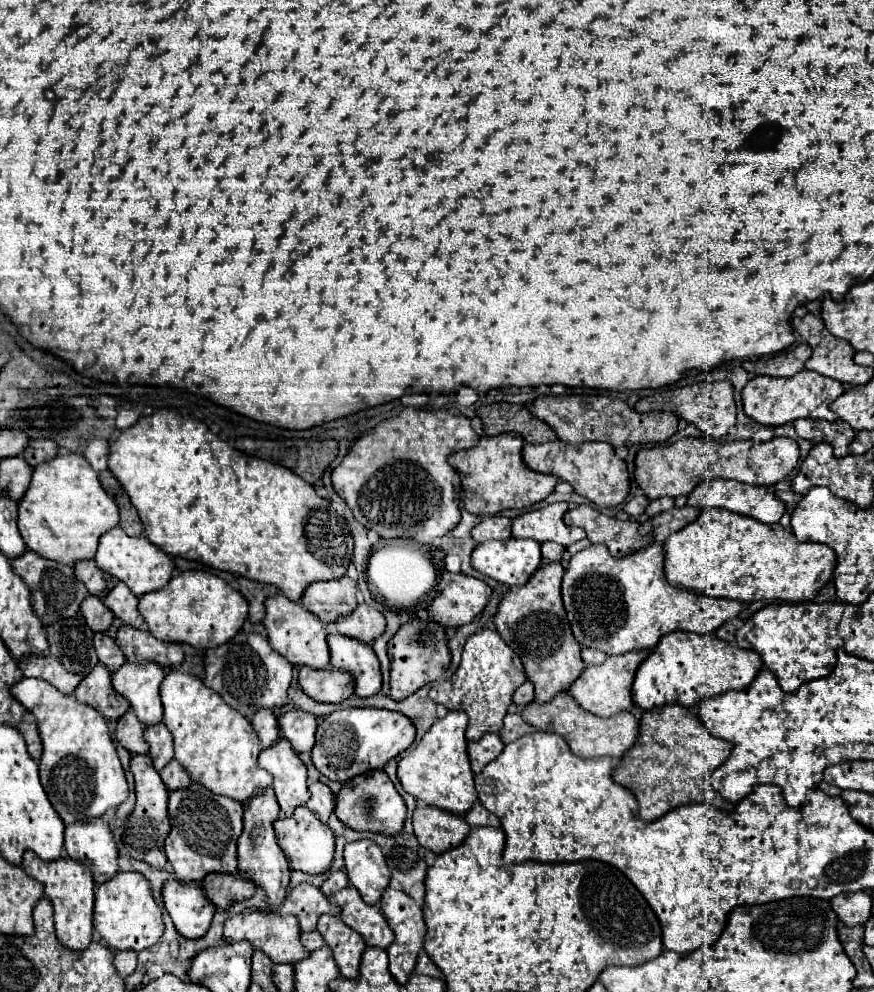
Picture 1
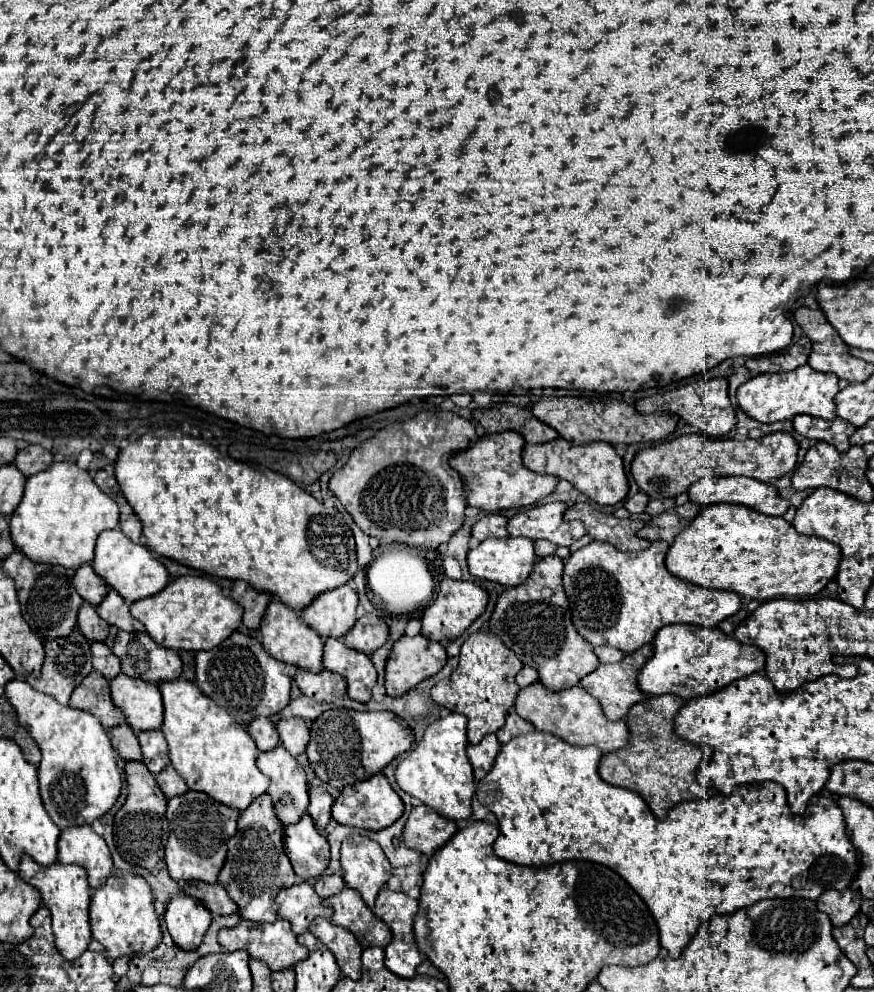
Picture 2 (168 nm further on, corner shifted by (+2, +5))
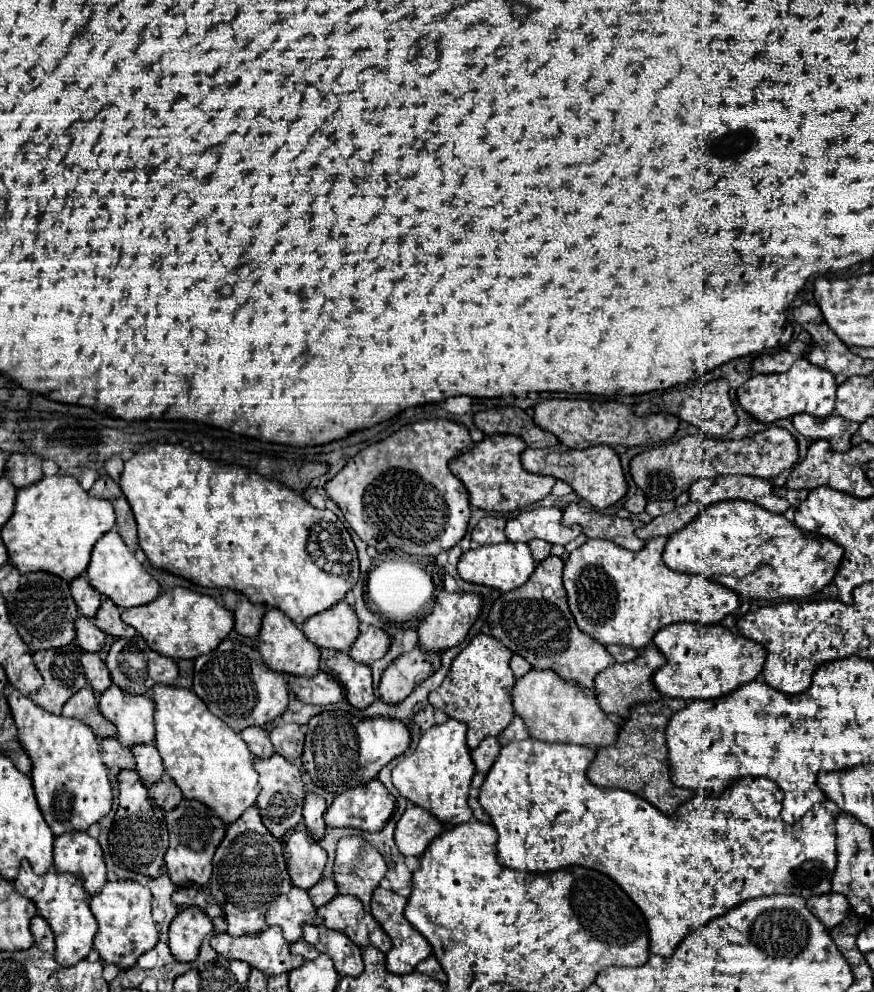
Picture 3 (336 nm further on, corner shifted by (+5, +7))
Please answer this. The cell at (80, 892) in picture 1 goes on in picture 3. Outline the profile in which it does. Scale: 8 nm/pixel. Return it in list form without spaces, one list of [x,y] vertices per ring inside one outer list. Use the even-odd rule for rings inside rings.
[[[23,861],[13,885],[21,895],[29,897],[37,905],[39,915],[49,921],[49,925],[55,933],[57,963],[61,967],[71,967],[71,965],[79,963],[81,959],[85,959],[87,953],[93,949],[93,935],[97,933],[97,921],[89,909],[87,893],[81,885],[81,879],[75,877],[73,873],[59,873],[59,871],[49,871],[47,875],[37,875],[37,873],[33,873],[31,865],[27,861]]]

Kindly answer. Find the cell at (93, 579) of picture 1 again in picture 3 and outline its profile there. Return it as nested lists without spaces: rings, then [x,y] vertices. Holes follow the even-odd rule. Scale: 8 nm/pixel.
[[[79,575],[71,581],[71,595],[81,611],[81,615],[85,617],[95,617],[99,605],[101,605],[101,595],[97,589],[93,589],[89,583],[87,583],[87,577],[85,575]]]

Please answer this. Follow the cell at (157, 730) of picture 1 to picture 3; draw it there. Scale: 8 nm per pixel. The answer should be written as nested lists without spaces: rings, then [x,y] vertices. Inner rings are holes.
[[[143,743],[143,745],[135,745],[131,751],[137,761],[137,773],[141,775],[145,787],[159,781],[159,777],[163,775],[163,761],[157,747],[153,743]]]

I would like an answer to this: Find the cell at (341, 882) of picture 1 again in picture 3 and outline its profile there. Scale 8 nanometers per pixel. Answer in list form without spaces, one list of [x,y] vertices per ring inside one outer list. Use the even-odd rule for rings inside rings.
[[[321,879],[307,893],[309,893],[313,905],[321,907],[321,905],[325,905],[327,901],[331,901],[337,895],[337,885],[335,885],[333,879]]]

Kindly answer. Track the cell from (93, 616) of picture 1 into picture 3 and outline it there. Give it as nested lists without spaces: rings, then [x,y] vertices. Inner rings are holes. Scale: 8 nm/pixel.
[[[79,617],[75,621],[75,631],[77,631],[77,643],[83,651],[91,651],[97,653],[101,651],[101,647],[105,645],[105,633],[93,623],[93,619],[89,617]]]

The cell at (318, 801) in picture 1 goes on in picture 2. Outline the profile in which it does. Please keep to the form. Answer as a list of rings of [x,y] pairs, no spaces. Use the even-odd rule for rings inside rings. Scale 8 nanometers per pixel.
[[[310,787],[310,805],[308,805],[308,815],[314,819],[314,825],[320,833],[324,833],[328,821],[330,821],[330,809],[332,809],[334,799],[330,793],[322,787]]]

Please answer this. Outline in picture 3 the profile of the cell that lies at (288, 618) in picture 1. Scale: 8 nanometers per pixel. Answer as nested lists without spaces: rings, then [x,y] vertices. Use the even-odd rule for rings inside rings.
[[[267,609],[263,615],[263,625],[259,631],[259,653],[265,661],[267,667],[279,673],[289,673],[289,675],[303,675],[303,677],[313,677],[319,671],[319,647],[309,643],[303,635],[303,631],[279,609]]]

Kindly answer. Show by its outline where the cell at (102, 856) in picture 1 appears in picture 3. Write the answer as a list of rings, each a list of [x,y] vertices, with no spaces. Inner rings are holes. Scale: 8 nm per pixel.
[[[73,831],[55,837],[53,863],[57,871],[77,875],[89,895],[99,893],[107,883],[101,845],[87,831]]]

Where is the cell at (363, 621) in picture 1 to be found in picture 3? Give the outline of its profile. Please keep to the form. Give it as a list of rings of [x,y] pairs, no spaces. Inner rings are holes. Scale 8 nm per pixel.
[[[369,625],[359,633],[347,655],[359,663],[371,663],[375,659],[381,659],[387,653],[389,645],[391,645],[389,635],[383,629]]]

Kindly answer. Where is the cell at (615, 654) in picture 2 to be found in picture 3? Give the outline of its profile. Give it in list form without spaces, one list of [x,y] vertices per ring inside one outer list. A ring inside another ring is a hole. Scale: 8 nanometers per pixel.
[[[607,647],[607,651],[615,661],[631,661],[637,657],[637,651],[629,647]]]

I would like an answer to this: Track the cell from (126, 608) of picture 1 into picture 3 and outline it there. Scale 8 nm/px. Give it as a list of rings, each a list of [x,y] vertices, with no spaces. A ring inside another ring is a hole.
[[[109,599],[103,601],[93,621],[107,635],[113,635],[113,637],[133,637],[135,635],[135,629],[121,621],[121,609]]]

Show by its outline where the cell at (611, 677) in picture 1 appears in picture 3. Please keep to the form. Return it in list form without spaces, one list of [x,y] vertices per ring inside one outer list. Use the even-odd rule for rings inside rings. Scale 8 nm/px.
[[[649,645],[649,647],[641,649],[639,655],[633,661],[629,661],[629,663],[615,663],[615,665],[607,667],[605,671],[601,671],[595,677],[595,693],[597,693],[599,707],[605,713],[613,713],[613,715],[619,715],[621,719],[627,719],[631,705],[659,699],[661,693],[655,691],[655,687],[653,687],[653,673],[663,663],[665,663],[665,657],[659,653],[659,649],[653,647],[653,645]]]

